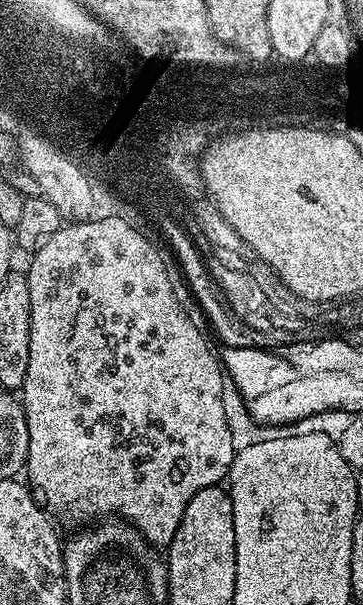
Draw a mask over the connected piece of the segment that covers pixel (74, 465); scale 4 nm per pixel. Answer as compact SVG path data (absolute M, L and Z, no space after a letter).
M119 221L95 222L94 224L74 223L60 227L58 232L54 232L54 236L50 236L42 245L37 246L31 255L31 258L33 257L32 263L26 267L28 283L30 284L30 364L26 364L26 380L22 387L22 405L28 425L28 465L26 467L28 478L26 477L26 482L33 495L49 511L57 510L62 517L69 518L72 522L85 521L84 523L87 523L97 516L119 516L123 521L131 522L140 531L140 535L153 547L166 548L174 540L174 532L178 532L178 524L182 520L182 516L186 512L186 504L190 504L194 492L202 492L202 488L223 483L227 479L228 470L232 466L232 459L236 457L237 450L230 440L230 428L226 428L226 416L222 409L222 388L226 380L222 375L221 363L218 361L214 350L212 354L207 340L200 335L199 328L184 315L184 310L180 307L175 292L172 291L172 282L168 279L167 272L164 271L164 262L160 259L159 252L139 234L140 232L137 227L130 224L125 225L124 222Z

